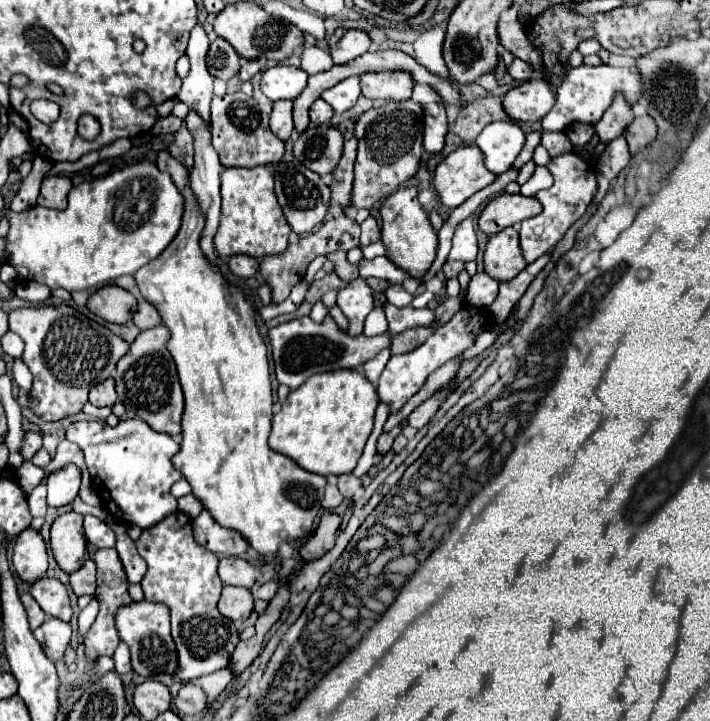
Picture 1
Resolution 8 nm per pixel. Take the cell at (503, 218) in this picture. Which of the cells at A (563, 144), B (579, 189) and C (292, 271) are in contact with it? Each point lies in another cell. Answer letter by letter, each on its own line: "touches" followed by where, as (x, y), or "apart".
A: apart
B: touches (538, 213)
C: apart

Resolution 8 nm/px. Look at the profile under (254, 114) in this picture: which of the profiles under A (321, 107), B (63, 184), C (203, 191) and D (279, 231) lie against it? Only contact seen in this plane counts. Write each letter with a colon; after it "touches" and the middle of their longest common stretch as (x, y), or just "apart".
A: apart
B: apart
C: touches (214, 147)
D: touches (247, 167)

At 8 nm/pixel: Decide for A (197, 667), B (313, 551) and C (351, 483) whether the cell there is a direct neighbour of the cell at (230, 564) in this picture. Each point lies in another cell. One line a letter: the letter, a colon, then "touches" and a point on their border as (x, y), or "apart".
A: touches (218, 573)
B: apart
C: apart

